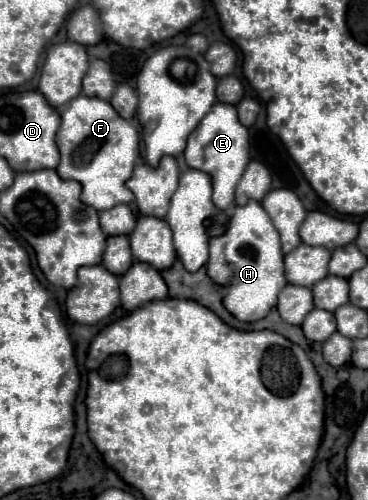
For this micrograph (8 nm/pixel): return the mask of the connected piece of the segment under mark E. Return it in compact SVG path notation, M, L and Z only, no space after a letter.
M216 103L212 111L202 119L198 129L188 137L184 157L188 167L206 171L212 175L212 185L214 185L212 201L218 209L228 211L234 205L234 191L236 191L238 179L242 177L242 171L246 169L246 163L250 161L248 129L238 121L236 107L226 103Z

